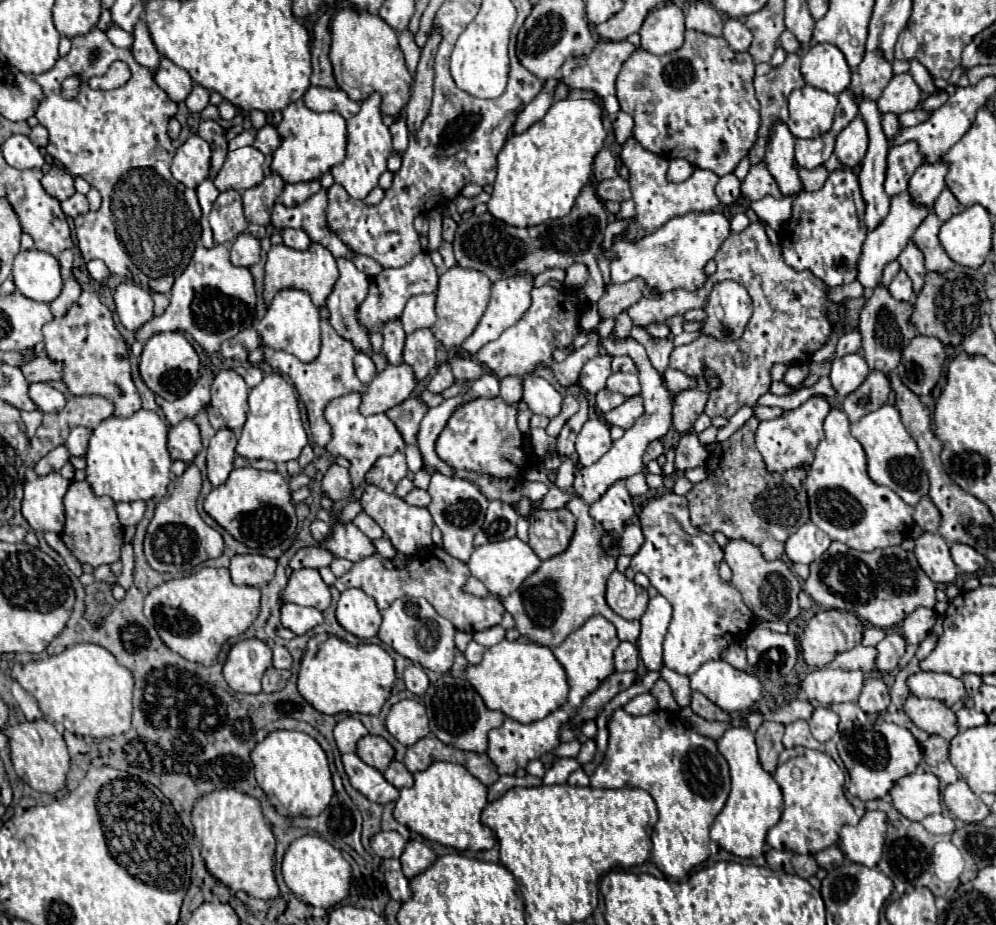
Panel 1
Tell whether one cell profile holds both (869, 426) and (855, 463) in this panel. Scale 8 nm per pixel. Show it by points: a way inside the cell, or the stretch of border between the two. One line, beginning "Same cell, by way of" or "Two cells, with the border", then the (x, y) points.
Two cells, with the border (850, 423), (851, 434), (861, 443), (865, 451), (869, 478), (879, 486), (890, 488), (905, 504), (914, 507)

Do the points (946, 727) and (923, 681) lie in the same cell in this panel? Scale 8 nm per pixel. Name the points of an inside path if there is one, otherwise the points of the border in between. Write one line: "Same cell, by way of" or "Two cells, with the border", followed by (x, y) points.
Two cells, with the border (910, 694), (914, 694), (915, 696), (917, 696), (917, 698), (940, 700), (942, 703), (945, 703), (948, 707), (950, 707)

